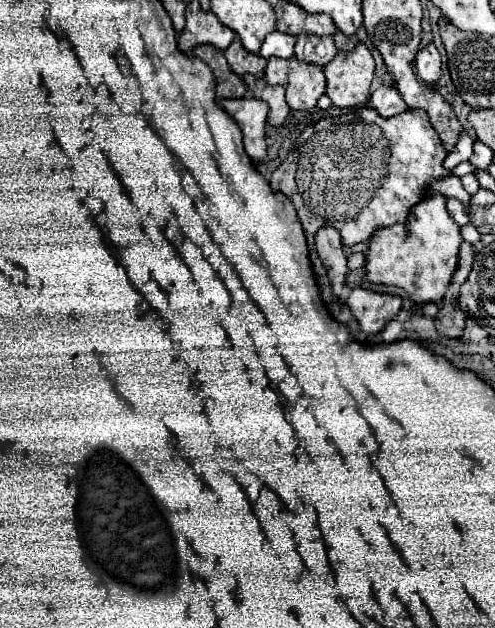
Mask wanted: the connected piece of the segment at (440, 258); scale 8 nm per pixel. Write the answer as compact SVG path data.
M431 192L427 200L421 200L411 208L405 224L393 224L391 228L379 228L371 238L367 250L367 278L377 284L393 284L403 288L417 304L441 302L459 262L459 246L463 242L461 228L447 214L445 196Z

